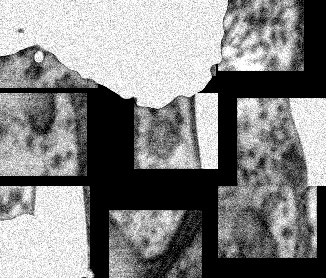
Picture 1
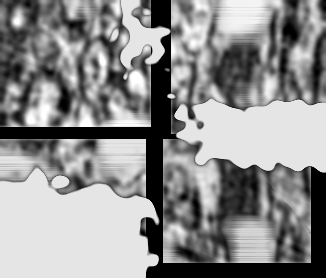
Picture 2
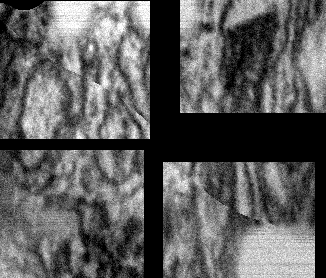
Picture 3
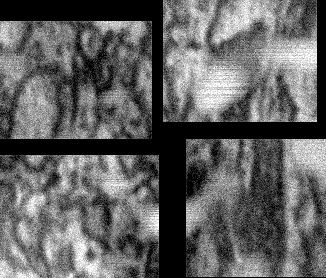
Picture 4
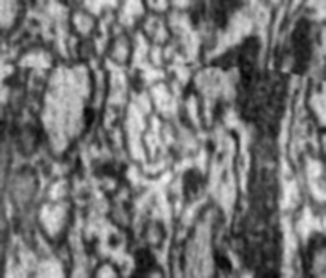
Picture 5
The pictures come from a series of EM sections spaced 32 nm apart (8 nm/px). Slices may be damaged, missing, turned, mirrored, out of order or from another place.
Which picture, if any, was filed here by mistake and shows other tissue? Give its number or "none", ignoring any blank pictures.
1

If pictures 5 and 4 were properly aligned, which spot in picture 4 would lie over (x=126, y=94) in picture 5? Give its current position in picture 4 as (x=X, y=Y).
(x=96, y=114)

